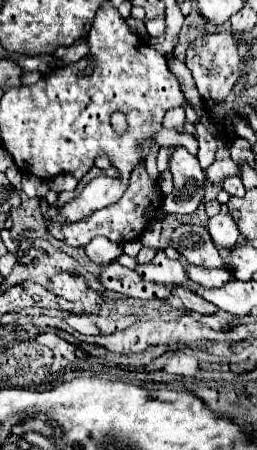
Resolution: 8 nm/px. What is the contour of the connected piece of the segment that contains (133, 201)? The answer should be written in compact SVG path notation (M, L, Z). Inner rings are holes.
M141 164L139 168L135 168L131 172L131 182L129 182L129 188L123 194L123 198L117 204L111 204L111 208L103 208L103 210L95 212L95 216L91 216L91 220L83 220L81 224L63 226L57 220L47 222L47 218L45 218L45 228L51 232L51 236L55 236L57 240L63 240L65 244L69 244L73 248L85 248L87 242L91 242L95 236L107 236L109 240L125 244L129 240L141 238L141 234L147 230L149 222L153 220L155 212L159 210L161 202L163 202L163 194L159 188L159 180L151 180L145 166Z

